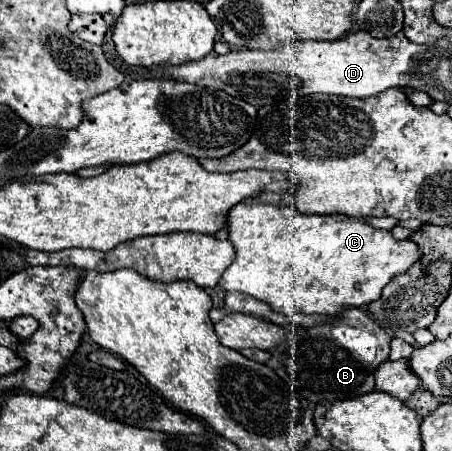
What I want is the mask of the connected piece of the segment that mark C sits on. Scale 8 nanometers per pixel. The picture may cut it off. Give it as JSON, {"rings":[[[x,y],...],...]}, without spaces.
{"rings":[[[240,202],[236,206],[230,208],[228,212],[228,240],[234,244],[236,248],[236,260],[232,262],[232,266],[222,274],[218,286],[224,292],[242,292],[248,296],[254,296],[262,302],[266,302],[274,312],[280,314],[328,314],[328,316],[336,316],[346,308],[360,308],[370,304],[372,300],[380,298],[382,288],[398,274],[406,272],[418,258],[420,258],[420,250],[412,240],[396,240],[388,230],[378,230],[368,226],[362,220],[336,220],[332,216],[316,216],[316,214],[302,214],[298,210],[294,210],[292,206],[284,204],[284,206],[270,206],[270,204],[250,204],[250,202]]]}

